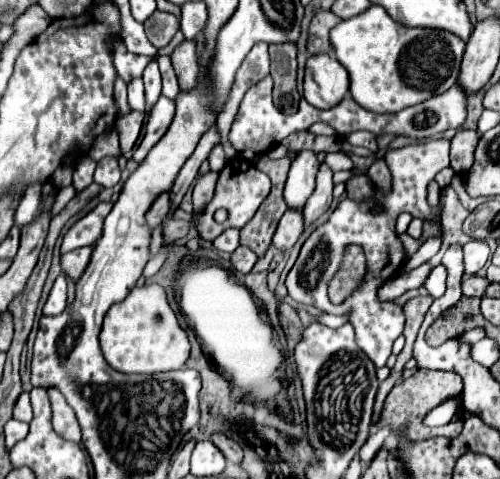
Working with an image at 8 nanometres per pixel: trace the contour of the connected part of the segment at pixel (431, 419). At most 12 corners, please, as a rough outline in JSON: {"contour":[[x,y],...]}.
{"contour":[[462,395],[426,415],[426,425],[446,425],[462,407]]}

